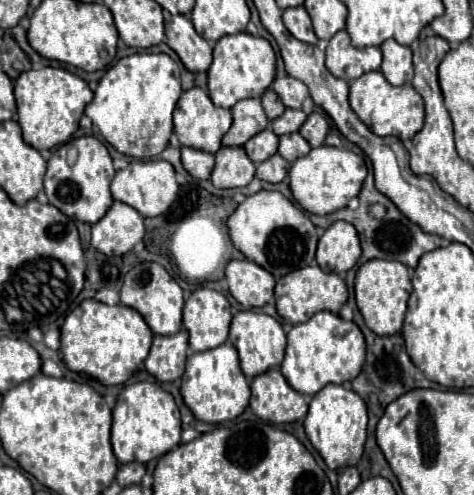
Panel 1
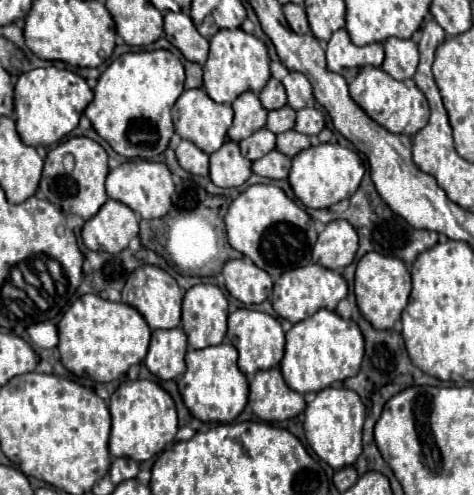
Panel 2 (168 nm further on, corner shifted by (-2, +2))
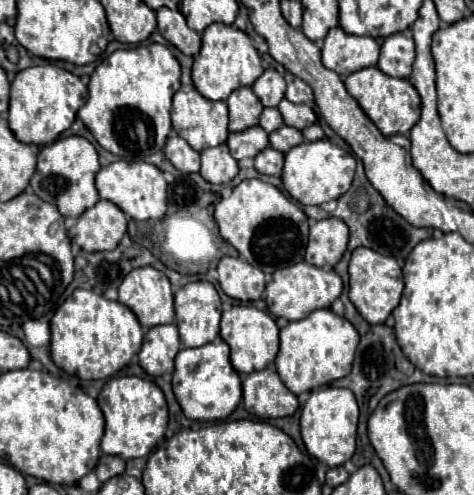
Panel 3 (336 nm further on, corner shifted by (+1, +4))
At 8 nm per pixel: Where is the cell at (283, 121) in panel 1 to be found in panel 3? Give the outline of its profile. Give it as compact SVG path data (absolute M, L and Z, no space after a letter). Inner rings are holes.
M265 107L263 113L261 113L261 117L259 117L259 125L261 125L267 133L275 131L277 127L281 127L281 125L283 125L283 119L281 119L279 109L277 109L277 107Z

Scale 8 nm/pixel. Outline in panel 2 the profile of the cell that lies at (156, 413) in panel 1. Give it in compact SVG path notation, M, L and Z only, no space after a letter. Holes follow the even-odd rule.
M136 379L124 381L110 397L112 433L110 433L110 453L114 457L132 457L134 461L146 461L156 457L174 441L178 433L176 405L172 397L154 381Z

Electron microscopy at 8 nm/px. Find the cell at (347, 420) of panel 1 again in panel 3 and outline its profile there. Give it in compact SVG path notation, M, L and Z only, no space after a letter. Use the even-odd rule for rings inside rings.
M325 387L311 391L311 397L301 409L301 437L309 455L327 463L329 467L337 467L349 461L355 451L357 417L359 417L359 407L355 395L349 389Z

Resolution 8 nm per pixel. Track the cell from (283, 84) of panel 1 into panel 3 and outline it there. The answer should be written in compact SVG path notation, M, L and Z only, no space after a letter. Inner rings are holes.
M285 73L285 81L287 81L287 91L285 91L285 97L291 101L291 103L303 103L303 105L313 105L313 91L311 87L295 77L293 73Z

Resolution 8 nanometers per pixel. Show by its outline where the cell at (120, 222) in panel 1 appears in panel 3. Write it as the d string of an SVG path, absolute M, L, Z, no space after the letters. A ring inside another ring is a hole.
M101 199L77 219L77 223L69 229L69 237L83 251L95 253L115 249L125 231L125 213L115 203Z

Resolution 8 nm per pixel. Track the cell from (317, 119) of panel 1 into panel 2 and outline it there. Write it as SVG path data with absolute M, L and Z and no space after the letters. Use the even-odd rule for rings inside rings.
M300 109L298 117L296 117L296 131L304 133L304 135L318 135L326 125L324 113L320 109Z

